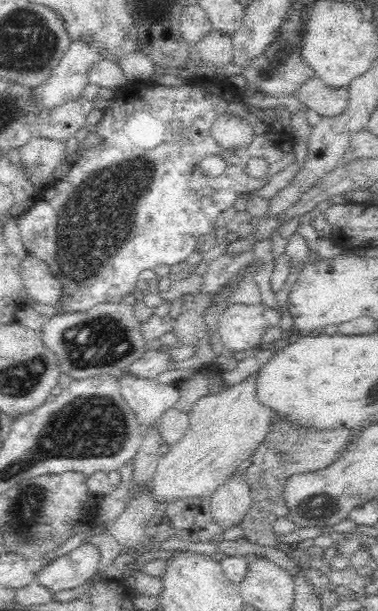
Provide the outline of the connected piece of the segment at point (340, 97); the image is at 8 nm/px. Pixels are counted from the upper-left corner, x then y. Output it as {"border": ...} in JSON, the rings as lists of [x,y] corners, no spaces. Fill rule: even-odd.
{"border":[[[315,75],[303,80],[303,84],[295,88],[293,96],[302,107],[311,108],[322,117],[337,116],[347,106],[347,87],[331,88]]]}

